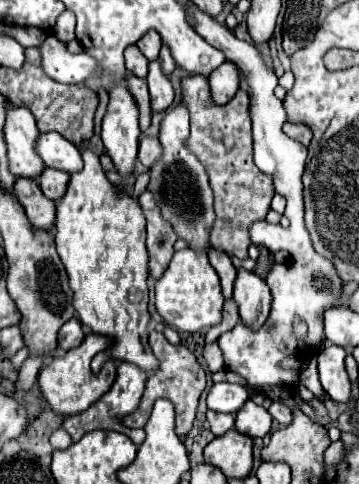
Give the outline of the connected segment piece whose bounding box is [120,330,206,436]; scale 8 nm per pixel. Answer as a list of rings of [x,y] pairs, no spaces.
[[[150,332],[150,348],[154,352],[154,356],[158,358],[158,370],[148,378],[146,382],[146,392],[140,400],[140,406],[136,408],[136,412],[132,412],[130,416],[124,416],[120,422],[128,428],[142,428],[150,416],[150,410],[152,410],[152,404],[156,398],[168,398],[174,402],[176,406],[176,434],[178,436],[186,436],[190,430],[192,430],[192,422],[194,422],[194,416],[196,416],[196,408],[198,408],[198,398],[200,394],[204,392],[206,388],[206,372],[204,368],[200,366],[200,362],[196,360],[196,356],[184,346],[184,344],[178,344],[178,346],[172,346],[164,334],[160,332]]]

